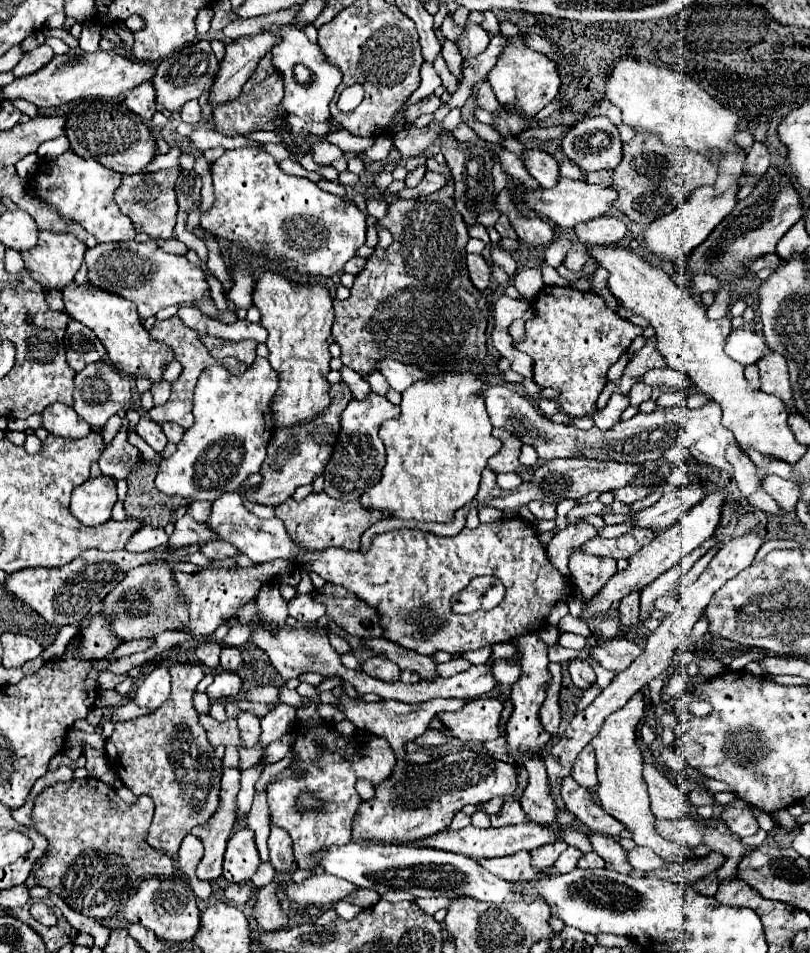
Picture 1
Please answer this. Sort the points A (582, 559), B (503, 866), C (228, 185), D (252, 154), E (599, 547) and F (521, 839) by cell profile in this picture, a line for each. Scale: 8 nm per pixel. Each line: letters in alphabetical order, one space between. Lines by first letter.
A
B
C D
E
F

